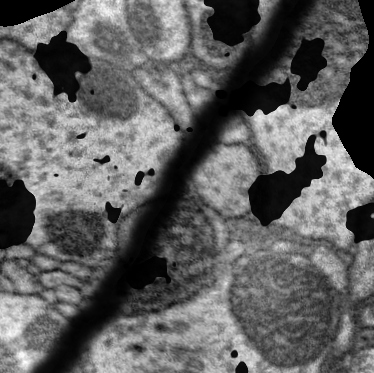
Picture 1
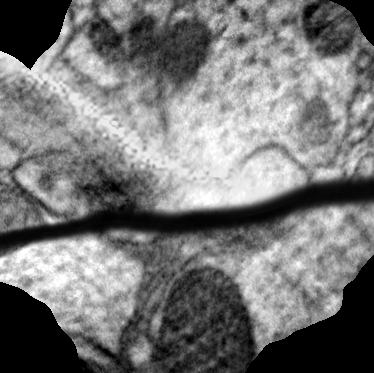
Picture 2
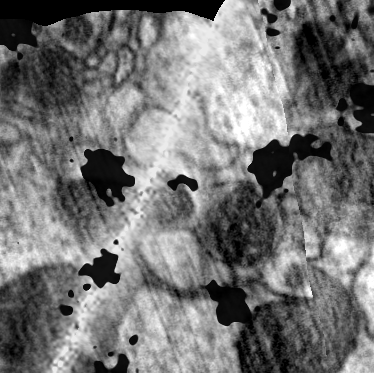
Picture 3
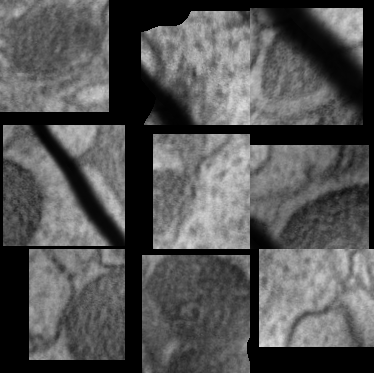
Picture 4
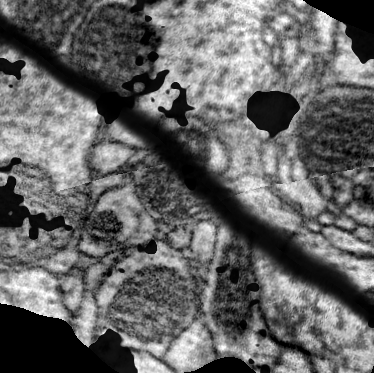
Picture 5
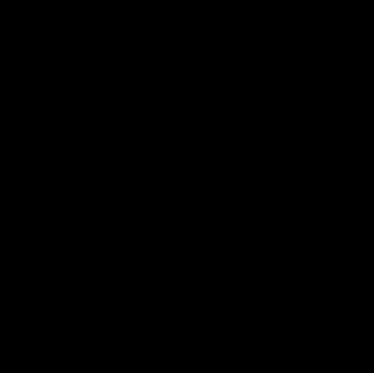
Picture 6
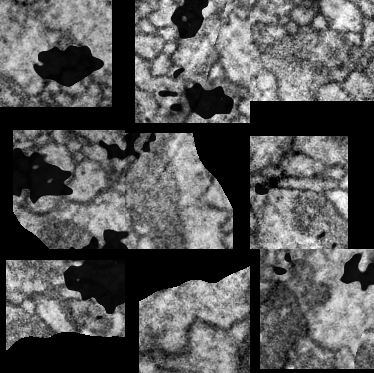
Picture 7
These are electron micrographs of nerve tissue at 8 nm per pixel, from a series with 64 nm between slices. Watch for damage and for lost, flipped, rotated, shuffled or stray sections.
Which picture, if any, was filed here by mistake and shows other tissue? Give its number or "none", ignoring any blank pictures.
7

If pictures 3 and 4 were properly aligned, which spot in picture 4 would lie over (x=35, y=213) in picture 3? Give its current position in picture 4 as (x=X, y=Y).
(x=221, y=203)

